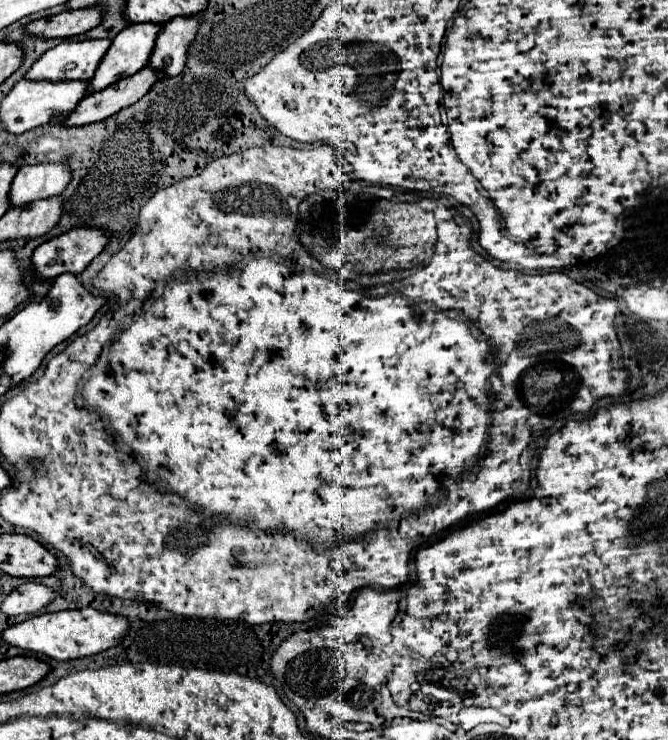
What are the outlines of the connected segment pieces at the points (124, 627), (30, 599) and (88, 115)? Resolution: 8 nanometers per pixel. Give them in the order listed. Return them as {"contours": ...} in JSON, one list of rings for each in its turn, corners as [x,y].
{"contours":[[[[82,607],[74,611],[58,611],[58,613],[32,617],[24,623],[18,623],[6,629],[2,633],[2,639],[24,651],[46,655],[58,661],[68,661],[68,659],[80,659],[86,655],[96,655],[100,651],[106,651],[112,645],[118,645],[124,633],[128,633],[128,621],[124,621],[124,617],[98,611],[94,607]]],[[[24,583],[22,587],[14,589],[2,603],[2,611],[6,615],[28,615],[38,613],[56,597],[54,589],[40,585],[40,583]]],[[[144,67],[138,73],[124,77],[102,91],[90,93],[86,99],[80,101],[80,105],[70,113],[70,117],[66,121],[62,121],[62,125],[68,125],[68,127],[80,125],[82,127],[82,125],[102,121],[102,119],[110,117],[112,113],[118,113],[120,109],[142,99],[156,81],[160,81],[156,77],[156,73],[152,73],[152,69],[148,69],[148,67]]]]}

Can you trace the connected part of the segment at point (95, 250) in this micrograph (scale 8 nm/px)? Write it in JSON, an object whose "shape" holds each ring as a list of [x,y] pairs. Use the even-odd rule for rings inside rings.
{"shape":[[[76,227],[76,229],[70,229],[68,233],[62,233],[46,243],[42,243],[34,255],[32,255],[32,261],[34,261],[34,267],[36,267],[36,273],[38,277],[42,279],[54,279],[58,277],[60,273],[82,273],[86,269],[86,265],[102,253],[102,249],[106,247],[106,243],[110,241],[110,235],[106,229],[92,229],[92,227]]]}

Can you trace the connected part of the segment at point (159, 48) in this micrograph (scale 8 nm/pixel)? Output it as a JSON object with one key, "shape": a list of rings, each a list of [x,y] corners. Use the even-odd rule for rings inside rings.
{"shape":[[[200,13],[192,17],[174,17],[168,21],[156,39],[148,65],[156,71],[162,71],[166,77],[182,73],[188,57],[188,45],[192,45],[196,39],[196,25],[200,25]]]}

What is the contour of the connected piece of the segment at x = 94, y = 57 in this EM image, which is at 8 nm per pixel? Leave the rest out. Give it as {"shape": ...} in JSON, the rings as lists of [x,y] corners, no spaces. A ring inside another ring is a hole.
{"shape":[[[84,39],[84,41],[62,41],[58,47],[46,51],[28,71],[26,79],[32,81],[66,81],[80,79],[88,81],[94,77],[102,57],[110,47],[110,39]]]}

